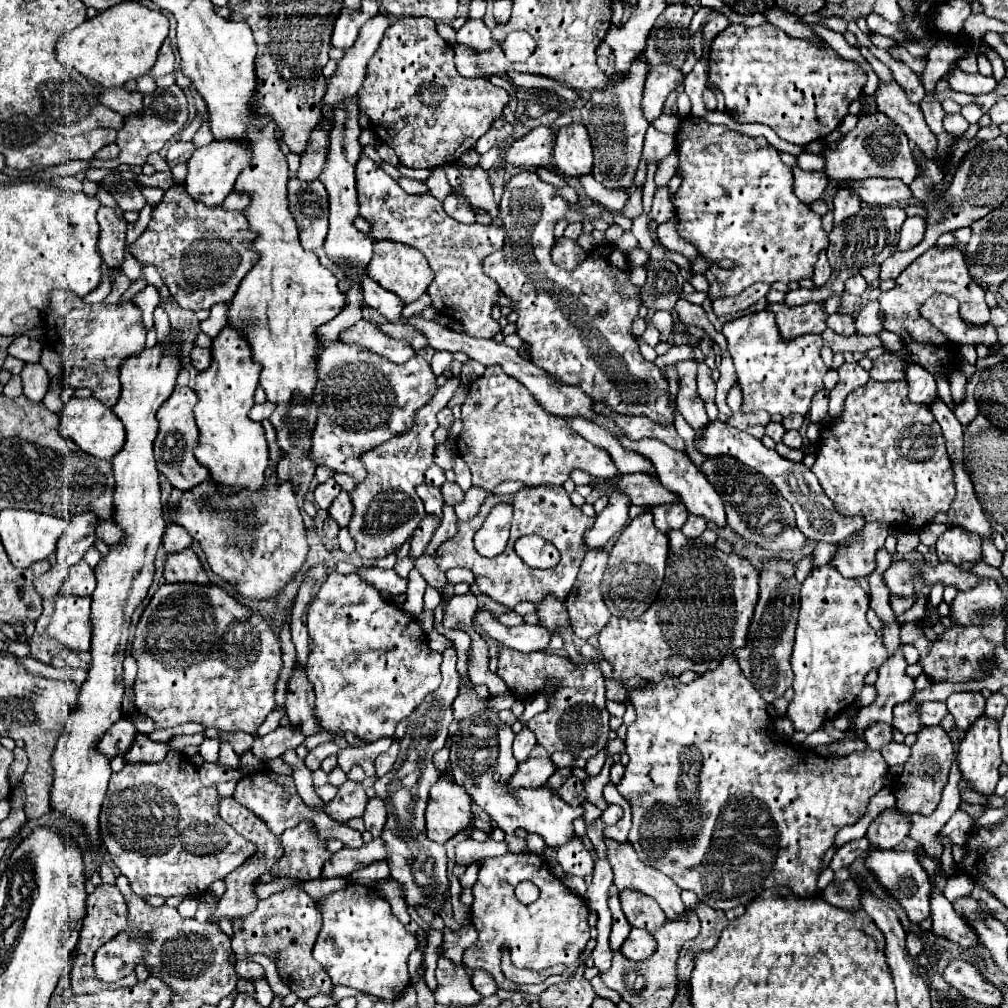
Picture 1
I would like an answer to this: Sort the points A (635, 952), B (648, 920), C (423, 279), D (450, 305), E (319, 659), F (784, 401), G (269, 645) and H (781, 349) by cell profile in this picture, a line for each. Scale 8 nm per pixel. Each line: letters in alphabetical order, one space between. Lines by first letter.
A
B
C
D
E
F H
G

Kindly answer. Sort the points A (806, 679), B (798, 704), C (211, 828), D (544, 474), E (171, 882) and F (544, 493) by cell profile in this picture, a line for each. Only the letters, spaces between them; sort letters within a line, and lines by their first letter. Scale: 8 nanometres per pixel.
A B
C E
D
F

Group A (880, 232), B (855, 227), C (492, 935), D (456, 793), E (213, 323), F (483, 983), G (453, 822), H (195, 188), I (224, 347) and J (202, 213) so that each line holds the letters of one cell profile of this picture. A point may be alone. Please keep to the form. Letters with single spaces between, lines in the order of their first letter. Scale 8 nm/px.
A B
C
D G
E
F
H
I
J

